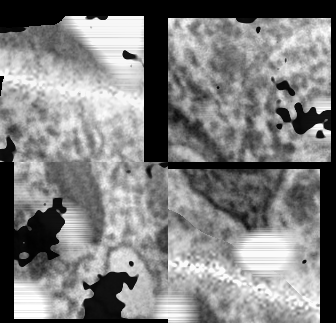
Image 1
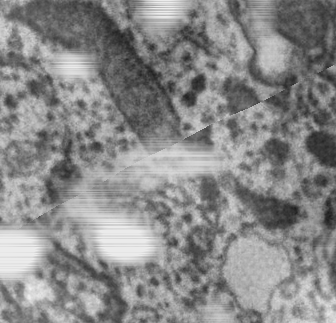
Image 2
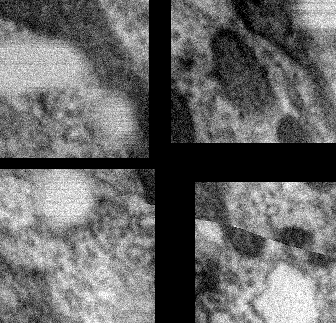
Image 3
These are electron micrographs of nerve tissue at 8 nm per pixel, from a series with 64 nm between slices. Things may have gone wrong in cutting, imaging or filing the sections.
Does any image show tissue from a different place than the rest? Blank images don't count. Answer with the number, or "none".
none

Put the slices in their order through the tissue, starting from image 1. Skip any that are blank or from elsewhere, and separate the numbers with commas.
1, 3, 2

